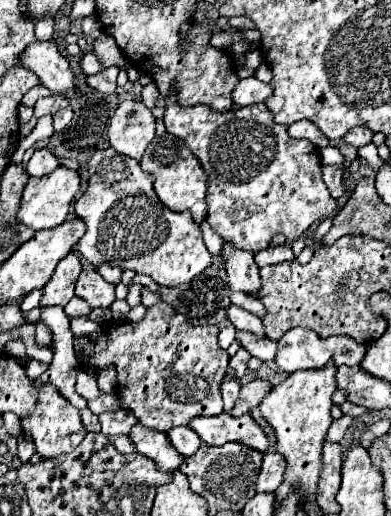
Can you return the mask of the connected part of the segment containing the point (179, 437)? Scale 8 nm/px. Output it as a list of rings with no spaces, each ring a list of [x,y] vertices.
[[[179,426],[171,432],[167,432],[167,436],[169,436],[171,444],[175,446],[175,450],[183,456],[193,456],[201,446],[199,436],[191,428],[185,428],[185,426]]]

